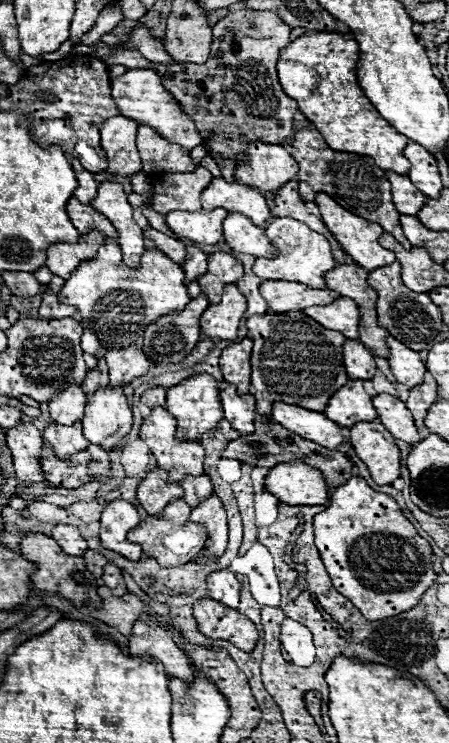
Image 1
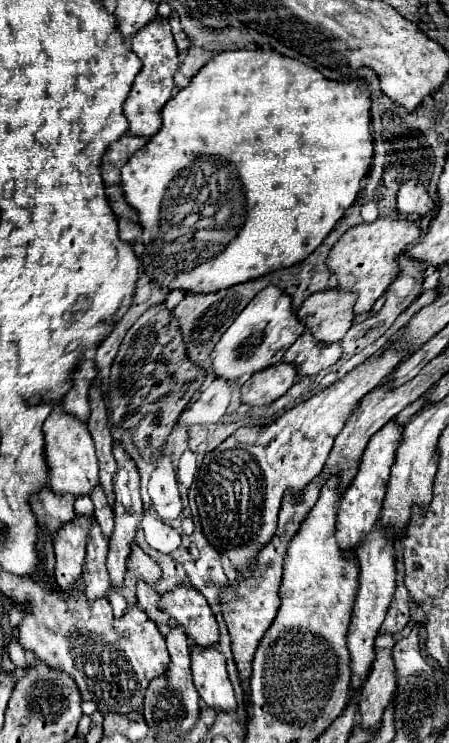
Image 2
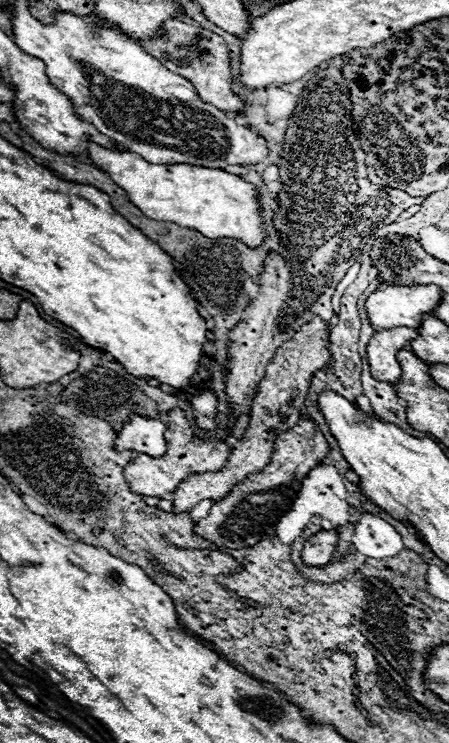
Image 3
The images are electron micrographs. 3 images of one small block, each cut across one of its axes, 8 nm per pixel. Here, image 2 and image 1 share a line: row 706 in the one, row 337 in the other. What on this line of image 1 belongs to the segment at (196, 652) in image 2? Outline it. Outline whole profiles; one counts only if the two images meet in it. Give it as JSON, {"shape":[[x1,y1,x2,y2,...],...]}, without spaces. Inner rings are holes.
{"shape":[[236,284,226,286,220,304,208,306,200,318,200,328,212,340,234,340,240,318,246,312,246,298,236,290]]}

